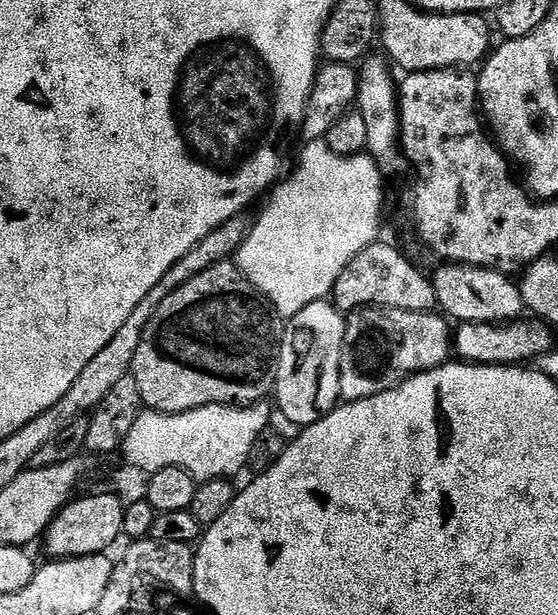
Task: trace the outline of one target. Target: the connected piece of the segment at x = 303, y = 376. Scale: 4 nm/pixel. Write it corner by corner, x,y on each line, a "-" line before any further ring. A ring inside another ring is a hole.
328,299
311,302
311,306
303,306
299,314
288,317
285,337
281,343
281,357
277,363
275,401
277,400
278,406
281,407
280,415
289,419
294,426
318,424
327,413
337,407
341,400
339,374
346,323
346,317

